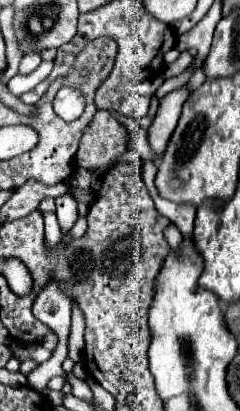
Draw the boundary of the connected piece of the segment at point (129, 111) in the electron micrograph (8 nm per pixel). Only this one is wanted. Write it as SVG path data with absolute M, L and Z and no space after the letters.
M126 96L120 106L118 106L118 114L126 116L126 118L134 118L134 120L140 120L148 114L148 108L150 108L150 98L148 96Z

